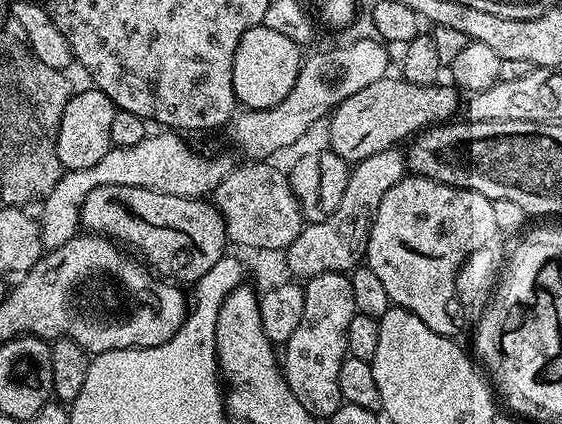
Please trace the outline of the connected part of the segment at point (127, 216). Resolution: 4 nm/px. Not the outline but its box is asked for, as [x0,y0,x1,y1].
[80,184,229,285]

